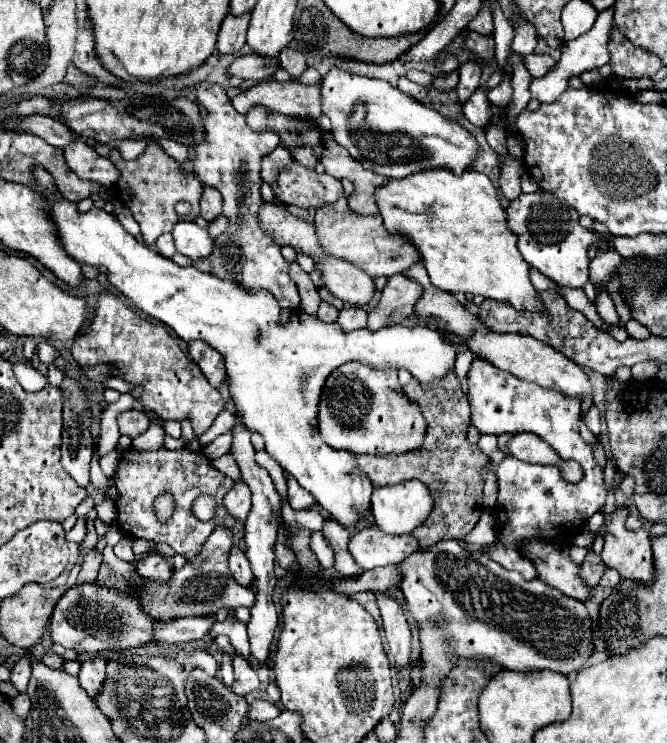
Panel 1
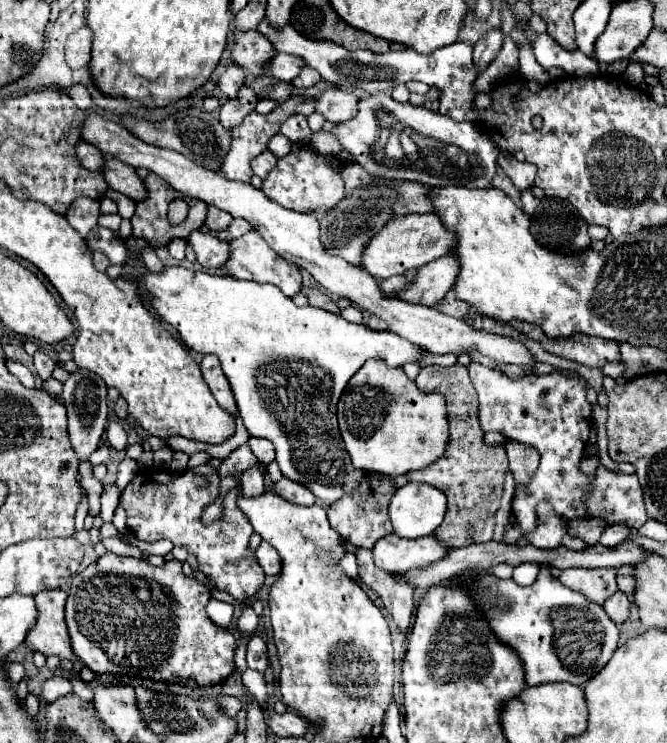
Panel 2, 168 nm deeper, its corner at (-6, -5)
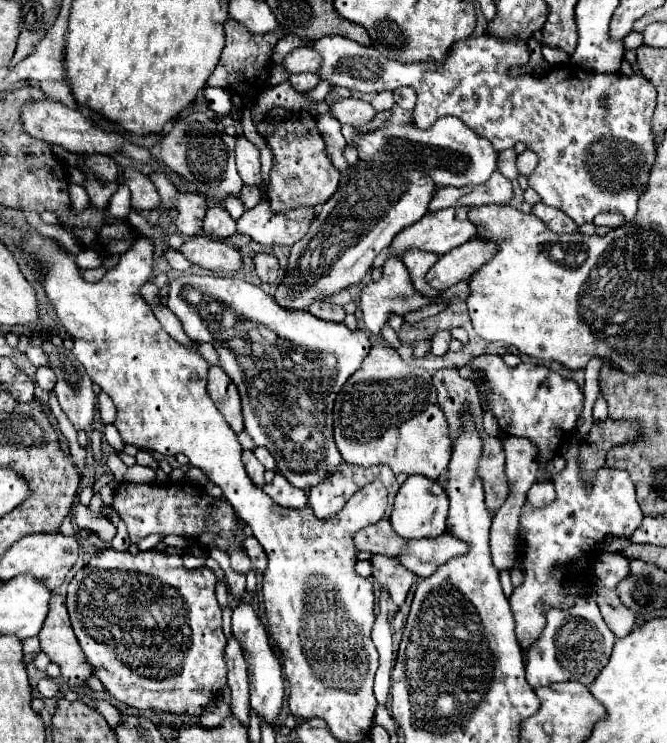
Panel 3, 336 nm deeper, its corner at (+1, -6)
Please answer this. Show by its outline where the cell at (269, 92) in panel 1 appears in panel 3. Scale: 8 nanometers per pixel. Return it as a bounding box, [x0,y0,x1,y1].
[330,98,376,126]

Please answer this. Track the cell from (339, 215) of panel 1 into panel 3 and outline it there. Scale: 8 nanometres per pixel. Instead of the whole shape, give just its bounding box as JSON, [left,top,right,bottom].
[392,206,478,258]

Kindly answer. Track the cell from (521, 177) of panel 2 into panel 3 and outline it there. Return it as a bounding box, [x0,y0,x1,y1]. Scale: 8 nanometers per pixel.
[518,150,538,176]

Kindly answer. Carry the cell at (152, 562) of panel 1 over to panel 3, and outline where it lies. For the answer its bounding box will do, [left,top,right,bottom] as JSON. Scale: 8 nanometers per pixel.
[66,548,226,716]

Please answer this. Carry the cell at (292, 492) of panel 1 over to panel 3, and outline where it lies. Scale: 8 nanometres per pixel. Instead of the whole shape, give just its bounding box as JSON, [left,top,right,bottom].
[262,474,306,508]

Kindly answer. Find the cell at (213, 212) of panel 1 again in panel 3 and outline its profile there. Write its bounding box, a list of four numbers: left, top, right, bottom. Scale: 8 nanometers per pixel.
[202,206,236,240]

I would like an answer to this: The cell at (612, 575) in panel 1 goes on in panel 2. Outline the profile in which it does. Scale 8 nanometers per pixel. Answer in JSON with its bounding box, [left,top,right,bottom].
[603,591,629,623]

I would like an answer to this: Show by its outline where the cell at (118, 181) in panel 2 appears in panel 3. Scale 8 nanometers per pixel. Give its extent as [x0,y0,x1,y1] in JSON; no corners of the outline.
[122,168,160,210]

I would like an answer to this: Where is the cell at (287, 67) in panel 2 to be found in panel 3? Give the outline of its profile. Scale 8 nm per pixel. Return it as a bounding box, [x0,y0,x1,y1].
[284,48,322,74]

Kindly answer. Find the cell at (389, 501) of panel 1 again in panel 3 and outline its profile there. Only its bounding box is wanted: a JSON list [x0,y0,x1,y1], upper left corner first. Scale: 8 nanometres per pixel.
[392,474,448,540]

